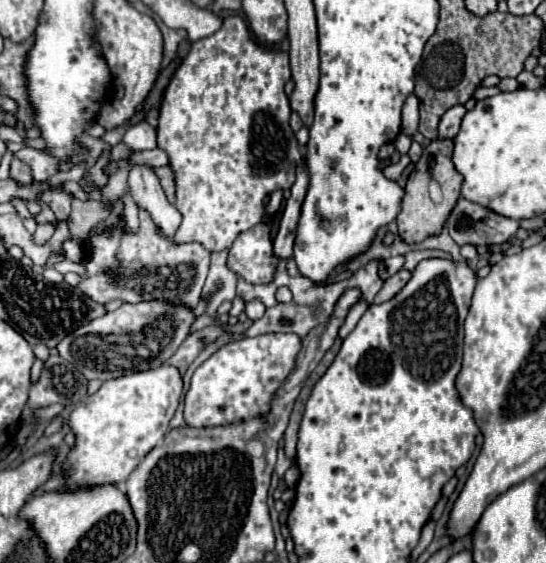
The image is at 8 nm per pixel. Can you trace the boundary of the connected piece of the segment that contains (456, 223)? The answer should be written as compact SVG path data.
M465 198L457 202L447 220L447 230L459 246L503 244L517 232L517 228L517 220L497 216L495 212L489 212L487 208L481 208L479 204L473 204Z

